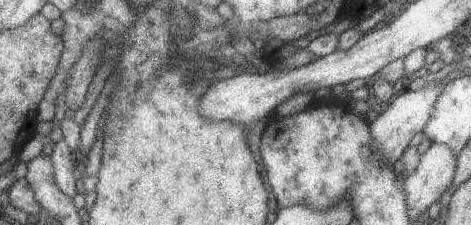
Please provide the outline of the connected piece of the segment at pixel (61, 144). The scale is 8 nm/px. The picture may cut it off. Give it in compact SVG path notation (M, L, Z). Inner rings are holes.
M62 138L54 147L51 153L53 162L53 169L55 174L55 181L62 192L74 198L78 194L76 189L76 176L74 176L74 168L76 167L76 160L74 160L73 150L67 146L66 141Z

